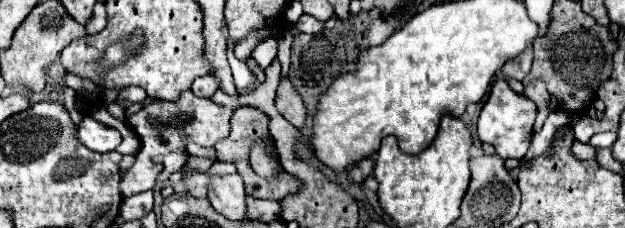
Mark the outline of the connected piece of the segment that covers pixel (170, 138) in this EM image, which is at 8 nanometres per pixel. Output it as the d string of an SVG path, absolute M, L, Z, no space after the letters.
M184 91L178 101L152 101L144 105L138 113L130 115L128 125L140 139L140 151L136 155L136 163L124 175L122 195L130 197L152 189L156 177L162 173L162 163L154 163L154 157L162 157L176 149L184 149L182 141L184 135L202 147L214 147L216 141L228 137L230 117L232 117L230 107L222 107L212 99L196 97L192 91Z

